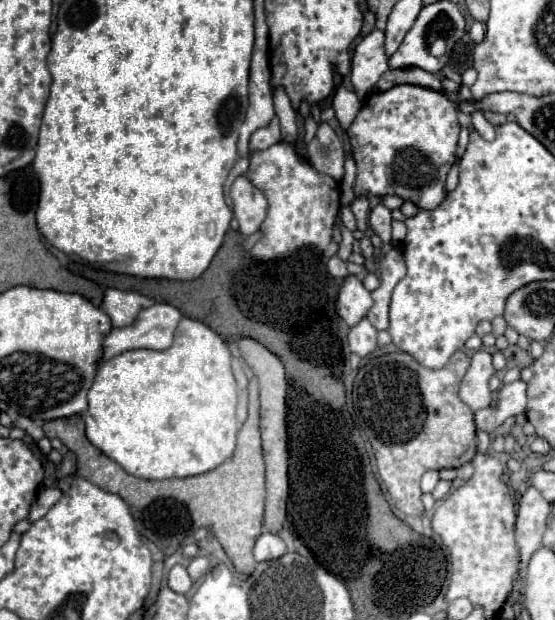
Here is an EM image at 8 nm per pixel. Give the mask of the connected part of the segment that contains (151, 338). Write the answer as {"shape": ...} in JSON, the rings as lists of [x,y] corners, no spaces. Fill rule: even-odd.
{"shape":[[[165,302],[153,304],[139,312],[137,320],[125,328],[113,328],[103,342],[103,354],[99,364],[111,360],[117,354],[137,348],[167,350],[173,342],[175,328],[181,320],[181,312]]]}

